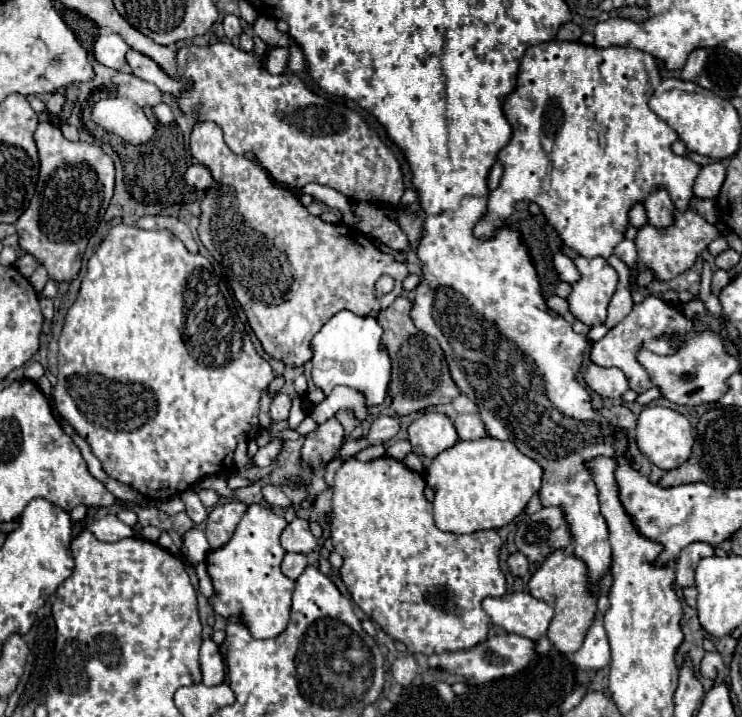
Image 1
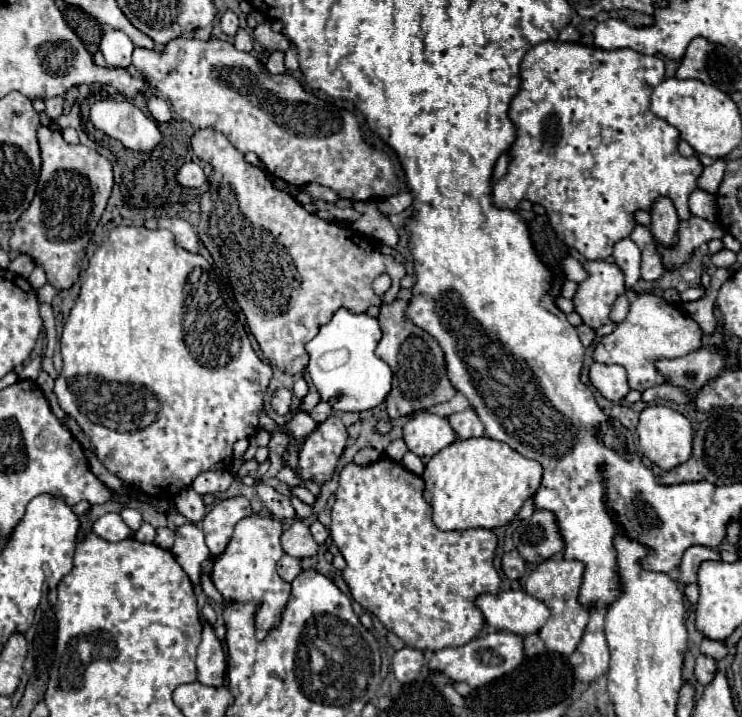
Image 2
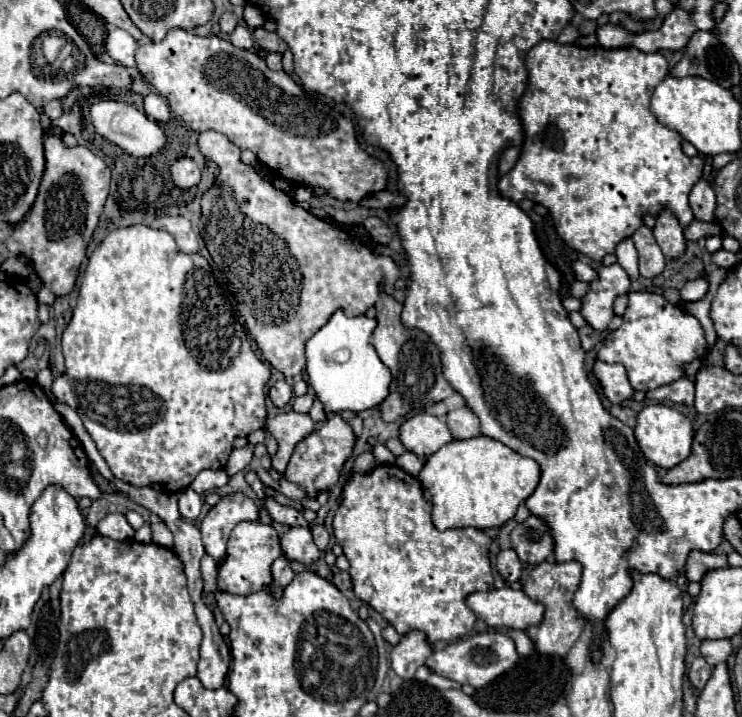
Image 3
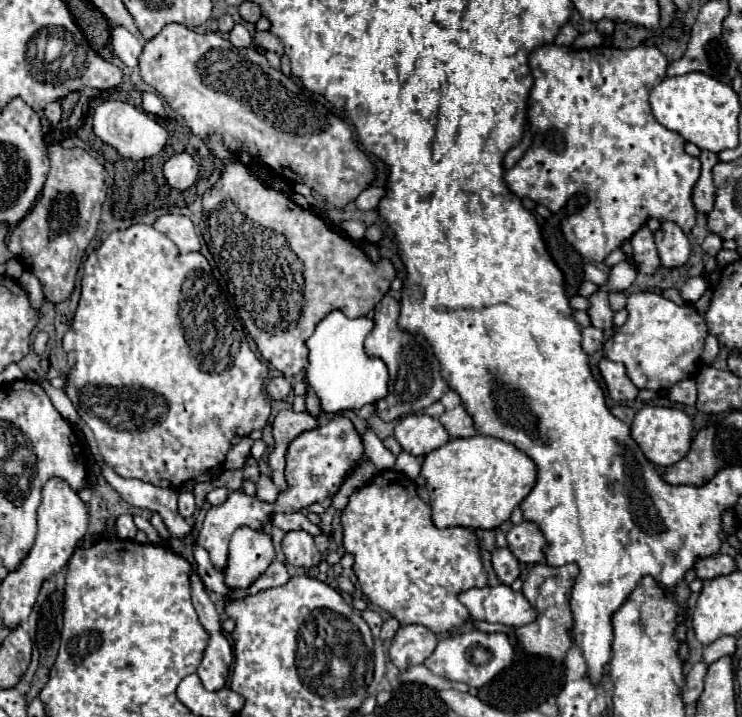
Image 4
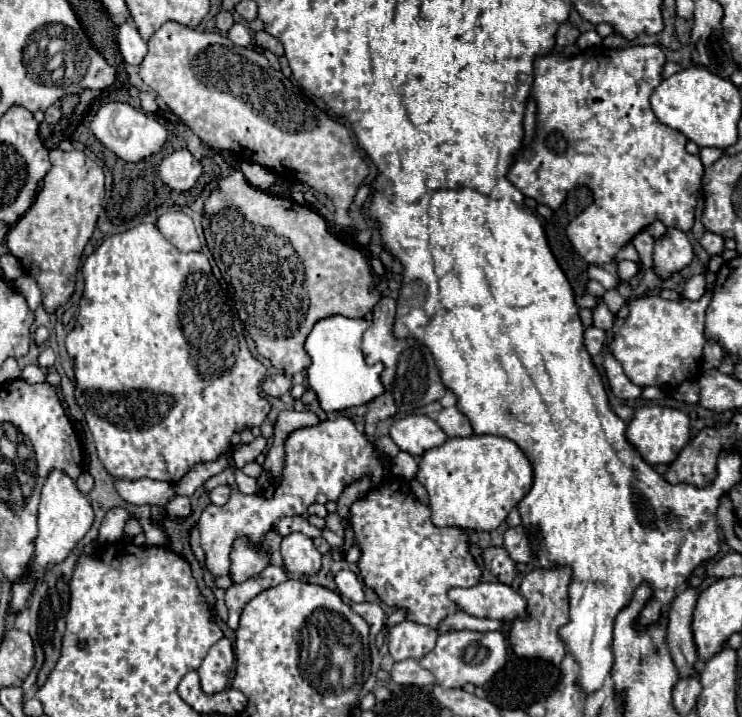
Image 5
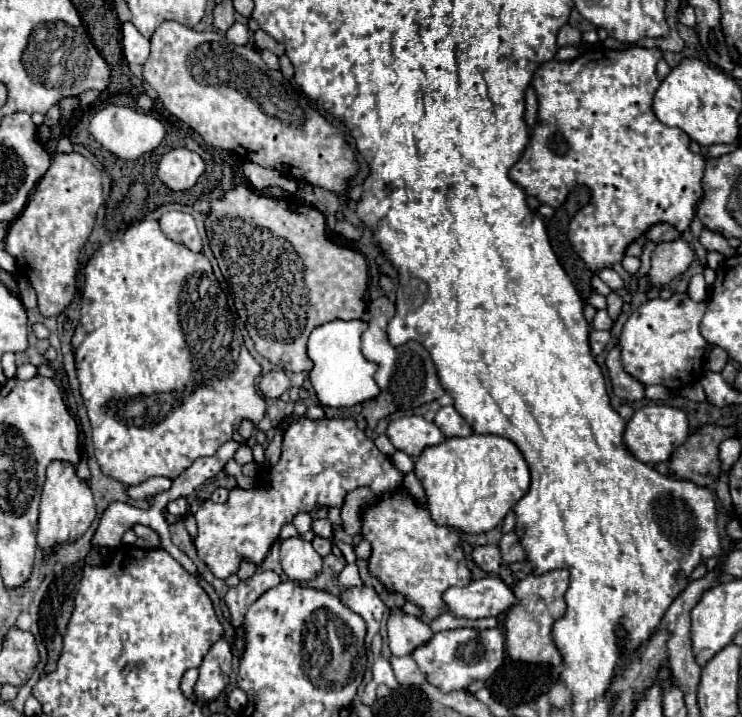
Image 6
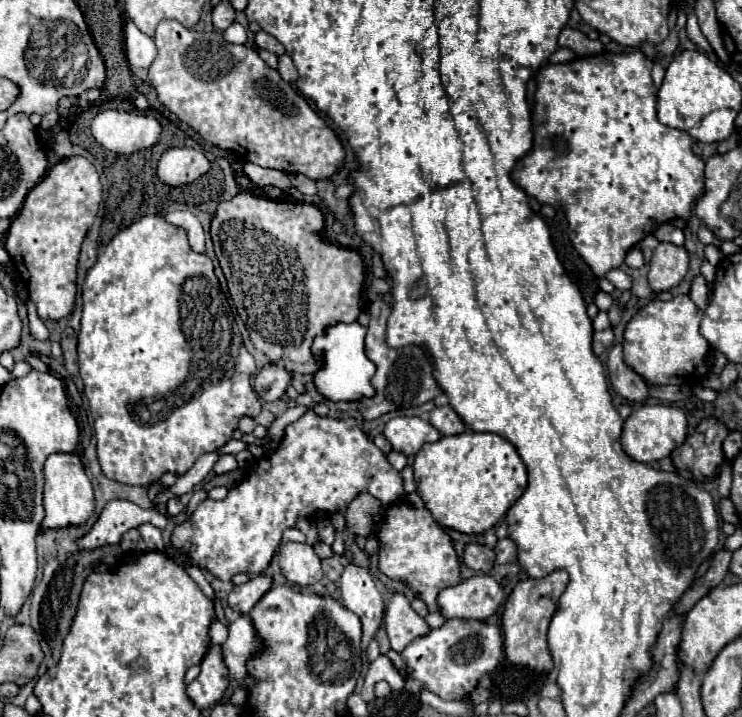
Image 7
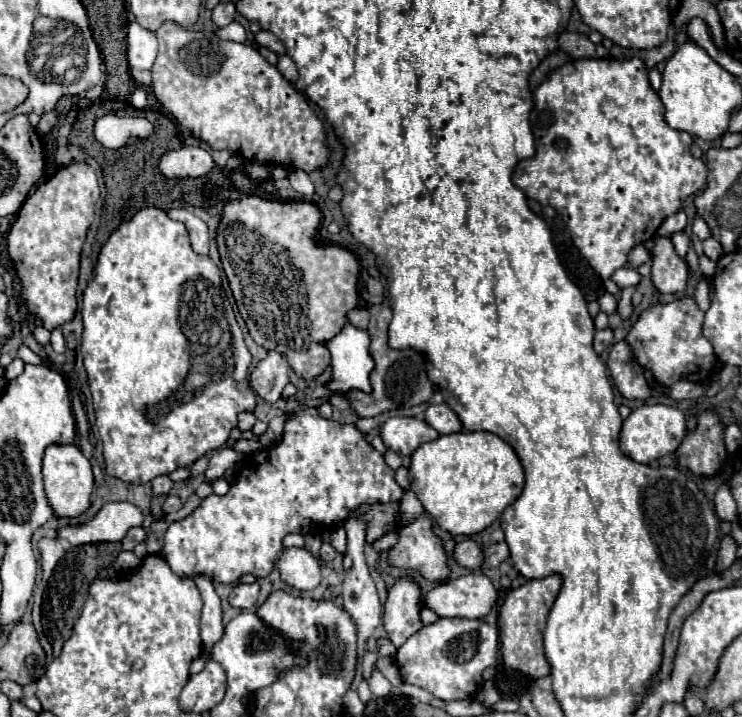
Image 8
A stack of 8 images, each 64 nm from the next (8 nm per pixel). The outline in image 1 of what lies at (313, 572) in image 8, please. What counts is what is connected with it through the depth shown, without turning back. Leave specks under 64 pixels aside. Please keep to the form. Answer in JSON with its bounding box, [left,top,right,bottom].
[280,518,318,554]

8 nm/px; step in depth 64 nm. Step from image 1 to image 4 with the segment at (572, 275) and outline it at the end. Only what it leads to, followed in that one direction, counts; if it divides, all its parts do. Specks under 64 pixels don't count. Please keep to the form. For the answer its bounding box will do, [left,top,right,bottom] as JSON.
[584,264,606,286]

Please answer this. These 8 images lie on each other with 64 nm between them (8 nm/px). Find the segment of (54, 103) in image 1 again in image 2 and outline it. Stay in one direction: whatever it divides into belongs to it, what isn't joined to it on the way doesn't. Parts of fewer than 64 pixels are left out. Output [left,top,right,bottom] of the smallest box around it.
[46,96,64,120]

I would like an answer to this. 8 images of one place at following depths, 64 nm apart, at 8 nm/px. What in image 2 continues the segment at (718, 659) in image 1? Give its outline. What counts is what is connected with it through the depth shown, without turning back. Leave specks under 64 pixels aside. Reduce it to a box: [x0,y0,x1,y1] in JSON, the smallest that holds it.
[696,656,718,684]

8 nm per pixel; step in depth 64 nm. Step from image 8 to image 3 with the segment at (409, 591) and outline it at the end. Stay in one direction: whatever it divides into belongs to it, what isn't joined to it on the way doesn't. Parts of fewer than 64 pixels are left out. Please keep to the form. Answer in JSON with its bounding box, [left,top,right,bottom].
[390,632,432,680]

